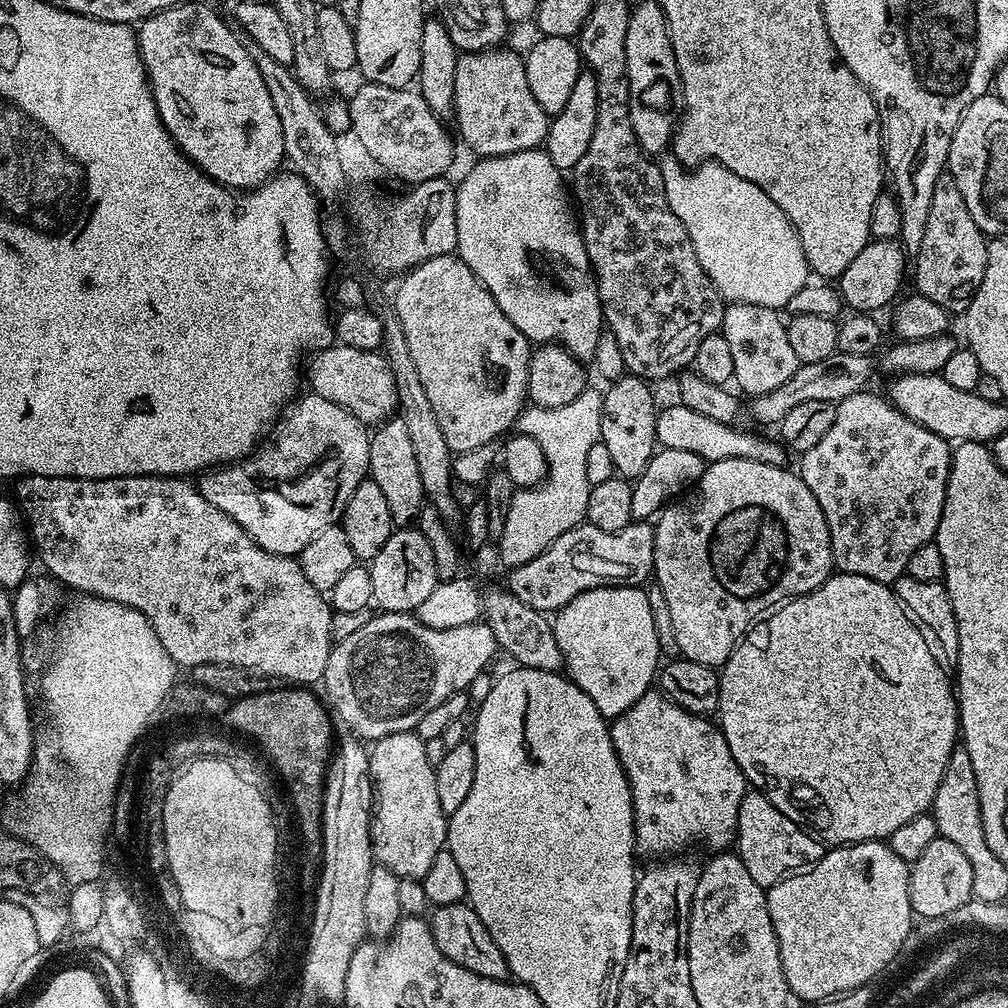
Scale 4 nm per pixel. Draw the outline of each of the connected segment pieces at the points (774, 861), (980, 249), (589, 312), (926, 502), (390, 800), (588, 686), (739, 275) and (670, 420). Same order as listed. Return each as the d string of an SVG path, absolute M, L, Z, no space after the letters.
M759 790L745 791L738 806L734 848L746 870L750 870L750 878L765 890L774 887L785 876L815 864L826 851L825 845L811 831L786 818L786 814L778 810L776 800Z
M947 174L934 182L934 194L930 198L930 218L926 221L926 234L922 246L914 257L916 264L916 288L921 296L930 298L950 314L963 314L970 306L978 286L982 286L982 274L986 274L986 254L989 237L978 230L978 222L970 215L958 182Z
M540 148L522 150L505 156L485 156L475 162L477 164L465 174L464 181L456 188L458 238L456 239L455 255L459 256L462 262L466 262L466 266L470 266L470 270L474 270L474 274L484 283L486 290L490 290L494 302L498 302L498 306L502 306L502 314L506 314L506 318L510 318L510 322L514 322L514 326L518 326L520 333L533 345L539 346L555 342L561 344L573 356L578 357L581 362L591 361L598 349L599 338L605 331L606 325L596 289L596 278L592 275L592 263L586 254L584 234L580 230L577 213L570 203L570 192L560 168L554 166L554 162L550 162L548 153Z
M865 390L840 401L836 405L834 422L822 442L810 446L810 450L799 457L798 474L802 482L810 486L810 494L818 498L818 506L822 506L830 530L835 571L862 574L862 578L891 585L907 573L910 554L936 535L946 498L952 448L949 441L926 430L926 426L918 426L918 422L910 422L910 418L899 412L891 400L880 396L875 396L872 390Z
M415 731L384 736L371 745L368 772L374 785L374 815L372 818L372 854L377 864L385 864L405 880L419 880L434 866L434 858L445 851L449 817L438 802L436 769L426 758L424 741Z
M619 584L609 588L586 590L555 613L552 629L564 655L564 668L568 679L573 680L586 694L590 694L590 702L598 706L604 717L621 716L623 712L630 710L630 706L634 706L634 702L638 702L638 698L642 698L642 694L646 694L653 687L662 664L662 653L649 599L643 587Z
M675 158L664 159L659 161L659 166L670 210L674 210L682 226L686 226L690 242L694 242L698 262L702 262L702 270L706 270L720 295L734 304L787 309L790 298L810 283L810 269L796 227L786 218L783 210L758 186L754 186L754 182L738 178L738 174L726 170L726 166L705 162L689 170Z
M673 402L669 408L661 407L656 413L656 442L661 449L670 451L689 451L690 454L700 455L705 462L725 460L726 458L746 458L754 462L783 465L786 449L779 439L771 440L768 436L759 436L756 432L743 432L740 426L723 424L714 418L706 418L706 414L698 414L698 410L690 410L686 405Z

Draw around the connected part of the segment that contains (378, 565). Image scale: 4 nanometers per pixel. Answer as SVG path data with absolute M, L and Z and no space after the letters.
M416 526L397 527L392 536L386 538L386 546L378 550L367 567L370 570L370 582L374 585L372 598L375 607L385 612L415 613L438 582L430 542Z

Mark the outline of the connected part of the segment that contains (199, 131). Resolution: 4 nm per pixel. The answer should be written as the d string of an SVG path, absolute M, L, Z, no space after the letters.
M178 2L172 8L163 8L161 12L155 12L153 16L143 21L138 28L140 41L140 57L144 63L144 69L148 75L148 85L152 87L152 97L158 106L158 114L166 126L166 130L174 138L180 151L188 157L192 163L200 167L211 180L226 188L233 190L251 190L260 184L266 184L273 176L281 171L285 163L284 143L282 142L282 125L278 123L278 113L274 110L274 102L266 90L266 82L262 82L262 74L258 74L258 66L254 66L254 58L246 54L246 46L242 46L239 35L220 18L219 14L204 4L184 4Z

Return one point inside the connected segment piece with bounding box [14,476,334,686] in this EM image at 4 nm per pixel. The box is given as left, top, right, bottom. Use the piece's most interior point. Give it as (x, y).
(153, 543)

